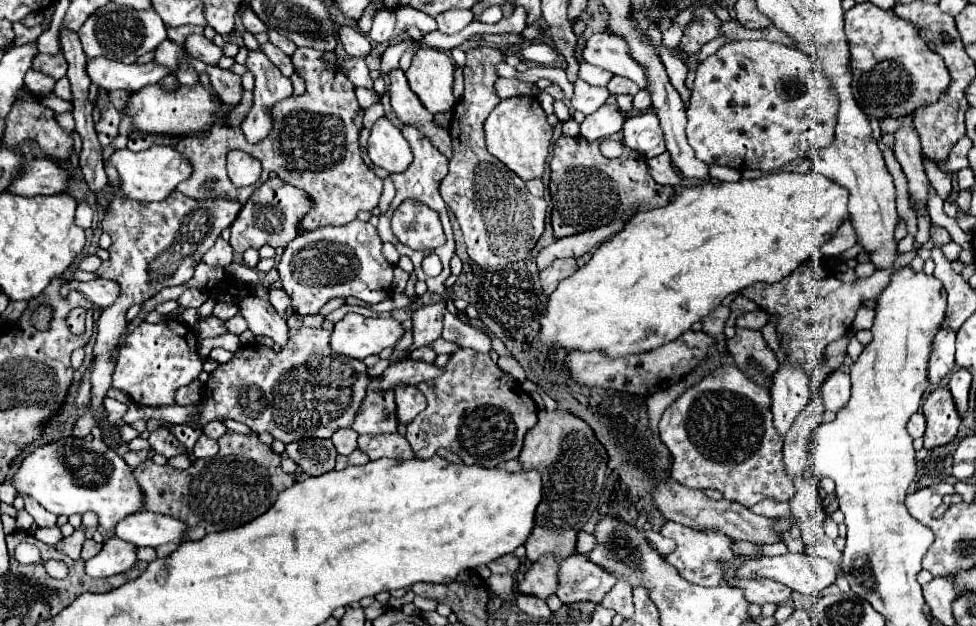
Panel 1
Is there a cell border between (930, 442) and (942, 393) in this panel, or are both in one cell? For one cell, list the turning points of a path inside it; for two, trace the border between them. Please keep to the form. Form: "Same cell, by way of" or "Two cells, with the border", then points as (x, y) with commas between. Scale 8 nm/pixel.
Same cell, by way of (930, 405)

